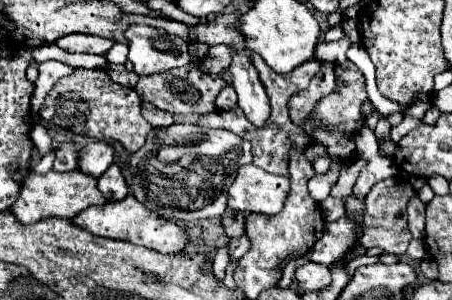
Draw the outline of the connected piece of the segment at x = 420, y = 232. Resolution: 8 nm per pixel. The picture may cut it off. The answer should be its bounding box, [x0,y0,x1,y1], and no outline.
[408,195,426,239]

